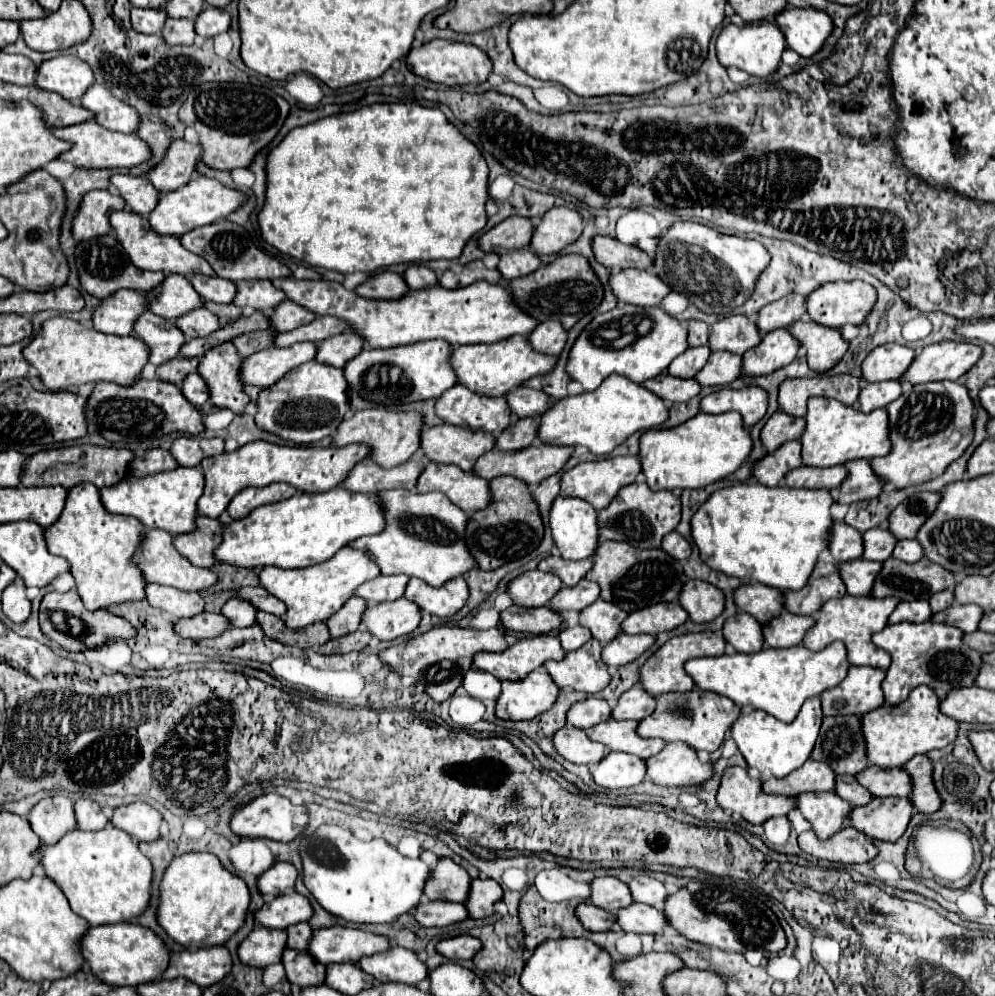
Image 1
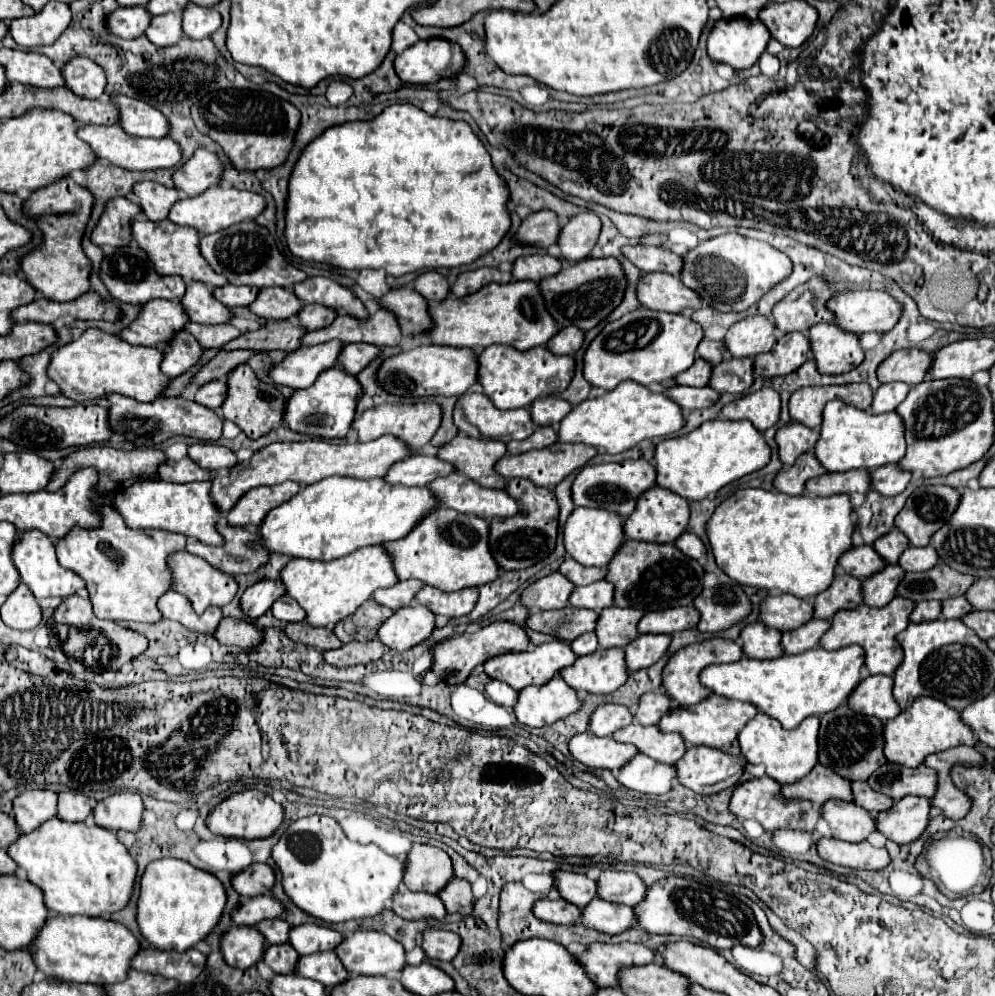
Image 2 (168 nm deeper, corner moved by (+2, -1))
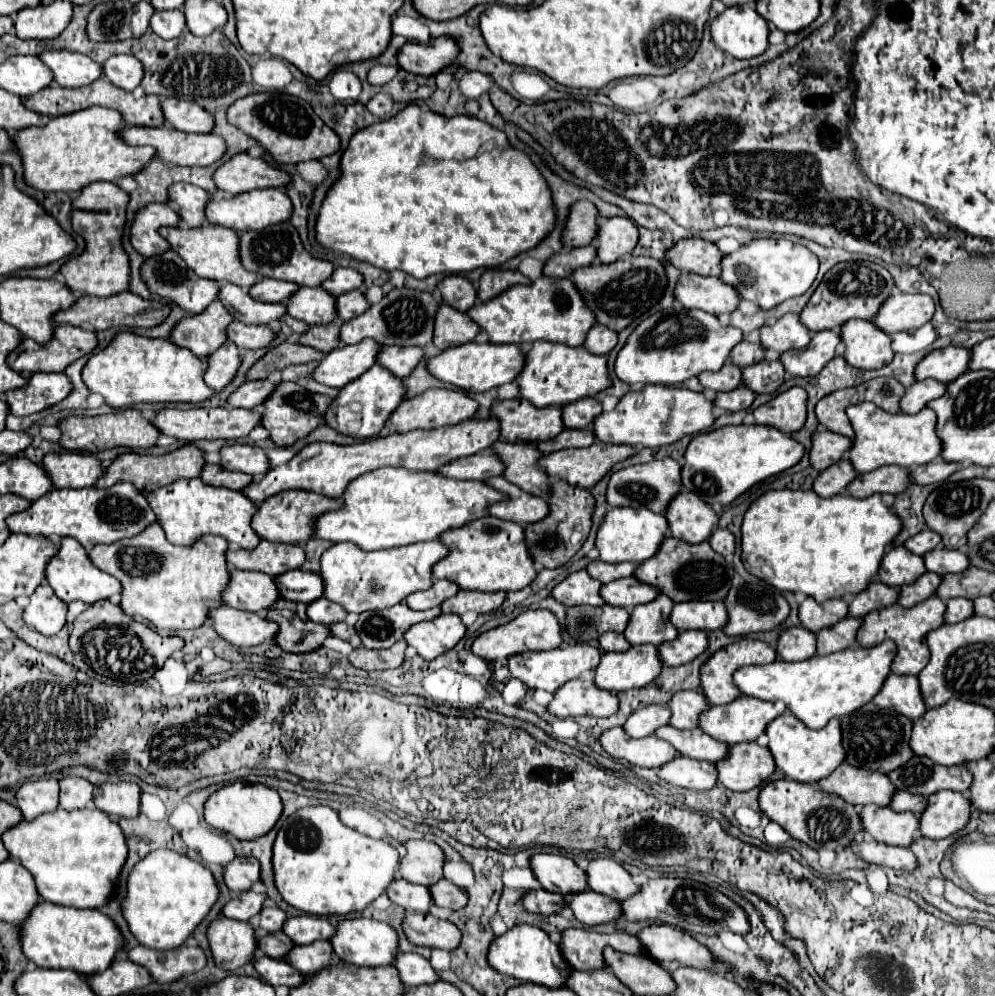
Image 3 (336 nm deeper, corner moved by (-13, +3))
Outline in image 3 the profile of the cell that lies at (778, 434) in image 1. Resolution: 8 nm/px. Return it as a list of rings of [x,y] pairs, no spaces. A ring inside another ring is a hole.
[[[816,430],[812,436],[812,446],[808,450],[808,456],[810,456],[810,464],[814,470],[824,470],[828,468],[830,464],[838,462],[850,448],[852,440],[846,438],[846,436],[840,436],[840,434],[834,434],[830,430]]]

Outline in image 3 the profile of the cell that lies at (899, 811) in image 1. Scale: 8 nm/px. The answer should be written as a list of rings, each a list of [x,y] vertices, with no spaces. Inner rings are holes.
[[[944,790],[928,796],[928,808],[920,814],[920,836],[946,838],[962,830],[970,816],[970,802],[960,792]]]

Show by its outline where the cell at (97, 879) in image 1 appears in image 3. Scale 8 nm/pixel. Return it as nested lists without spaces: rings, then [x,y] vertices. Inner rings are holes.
[[[58,808],[54,812],[38,816],[32,822],[22,820],[16,828],[8,830],[2,836],[2,840],[10,856],[18,858],[24,864],[24,868],[30,870],[42,900],[60,906],[72,906],[72,908],[102,908],[110,900],[114,886],[120,878],[120,870],[128,858],[128,846],[122,828],[98,808],[84,808],[74,812]]]

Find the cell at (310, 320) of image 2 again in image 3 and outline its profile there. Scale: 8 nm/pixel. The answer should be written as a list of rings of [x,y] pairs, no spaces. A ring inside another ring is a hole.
[[[352,290],[352,292],[346,292],[342,296],[336,298],[336,318],[346,322],[354,316],[360,316],[370,304],[366,302],[364,294],[360,290]]]

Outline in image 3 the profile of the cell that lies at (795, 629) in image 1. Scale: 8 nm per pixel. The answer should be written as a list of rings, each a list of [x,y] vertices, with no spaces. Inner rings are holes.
[[[846,616],[844,620],[836,622],[832,628],[822,628],[820,632],[816,632],[818,654],[824,656],[848,648],[856,638],[856,630],[860,628],[860,622],[862,622],[860,618]]]

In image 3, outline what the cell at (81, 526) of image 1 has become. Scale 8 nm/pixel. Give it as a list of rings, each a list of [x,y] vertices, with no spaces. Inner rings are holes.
[[[148,524],[140,536],[118,540],[116,544],[98,544],[88,550],[96,568],[116,576],[122,584],[120,608],[130,618],[144,618],[156,628],[178,630],[198,628],[206,622],[208,608],[220,606],[220,592],[228,584],[228,566],[224,552],[228,542],[222,536],[200,536],[188,548],[170,544],[158,524]]]

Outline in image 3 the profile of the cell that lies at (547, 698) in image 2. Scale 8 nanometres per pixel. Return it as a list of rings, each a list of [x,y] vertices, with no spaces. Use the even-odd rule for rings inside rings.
[[[570,680],[560,686],[548,704],[548,714],[558,718],[576,716],[612,716],[618,710],[616,694],[596,688],[594,682]]]

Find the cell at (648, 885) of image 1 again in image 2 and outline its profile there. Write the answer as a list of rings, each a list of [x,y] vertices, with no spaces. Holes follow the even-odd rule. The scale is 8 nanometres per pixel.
[[[603,868],[597,878],[597,896],[609,902],[633,906],[645,898],[645,884],[633,872]]]

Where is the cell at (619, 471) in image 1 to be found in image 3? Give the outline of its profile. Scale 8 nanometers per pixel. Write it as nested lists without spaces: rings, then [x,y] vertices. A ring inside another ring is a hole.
[[[662,458],[646,464],[632,464],[618,472],[610,474],[606,488],[606,502],[610,508],[614,506],[632,506],[632,508],[648,508],[652,512],[662,514],[668,502],[680,492],[680,464],[674,458]]]

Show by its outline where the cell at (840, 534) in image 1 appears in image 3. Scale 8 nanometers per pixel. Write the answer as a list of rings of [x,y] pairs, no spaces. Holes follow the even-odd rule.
[[[896,546],[884,554],[884,560],[878,568],[878,580],[898,588],[914,582],[920,574],[924,574],[924,570],[926,568],[924,568],[922,556],[916,556],[906,548]]]

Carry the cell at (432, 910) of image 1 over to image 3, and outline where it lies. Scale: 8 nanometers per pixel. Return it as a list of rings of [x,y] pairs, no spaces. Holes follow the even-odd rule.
[[[396,878],[388,890],[386,890],[388,898],[406,908],[408,912],[414,912],[414,914],[420,914],[420,912],[430,912],[430,908],[434,906],[432,904],[432,894],[426,886],[420,886],[420,884],[410,884],[406,882],[404,878]]]

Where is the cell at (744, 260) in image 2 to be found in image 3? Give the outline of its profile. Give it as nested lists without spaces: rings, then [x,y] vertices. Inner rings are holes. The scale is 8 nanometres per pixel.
[[[752,238],[740,250],[722,256],[720,268],[722,268],[722,272],[720,272],[718,278],[724,280],[726,284],[732,284],[740,292],[740,298],[756,302],[762,310],[770,310],[770,308],[782,304],[784,300],[792,298],[792,296],[804,294],[812,286],[816,272],[818,272],[818,258],[806,246],[790,242],[786,238]]]

